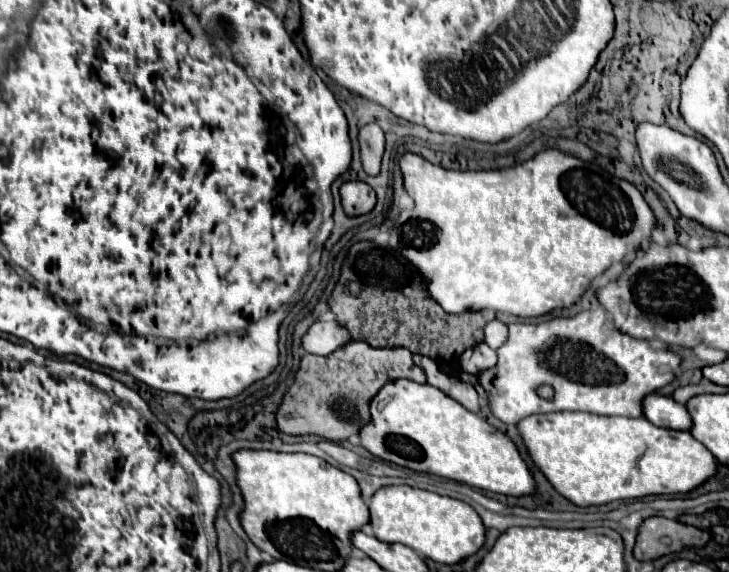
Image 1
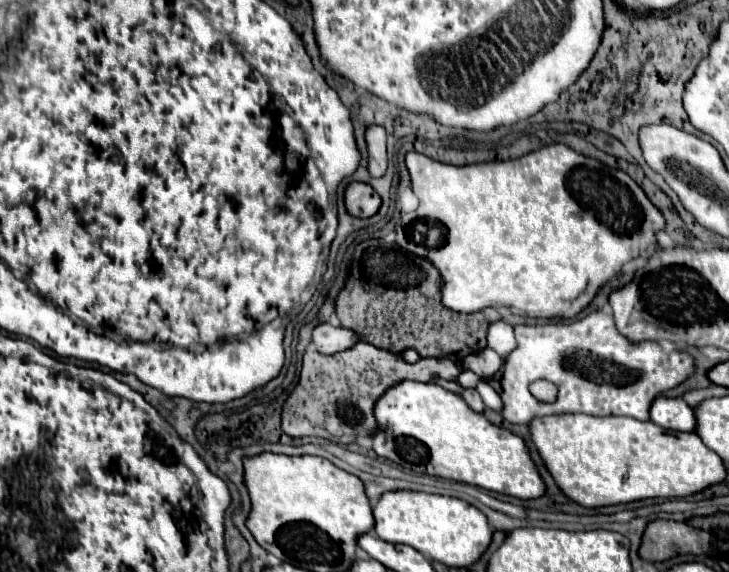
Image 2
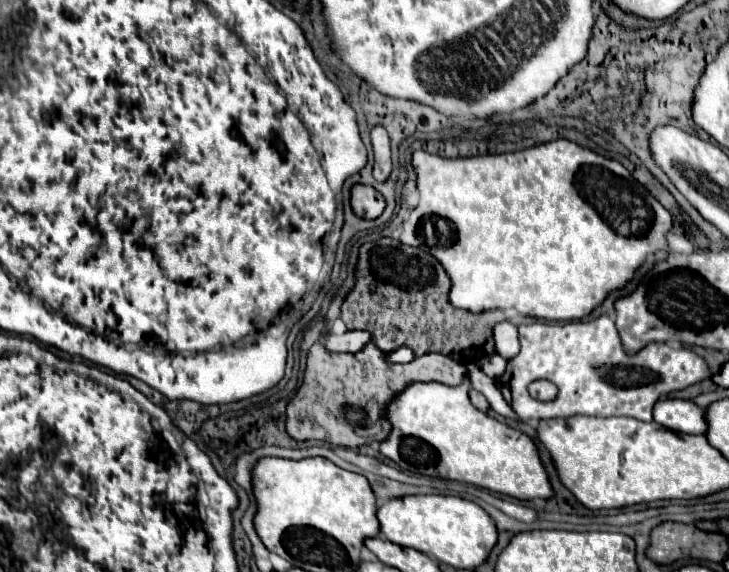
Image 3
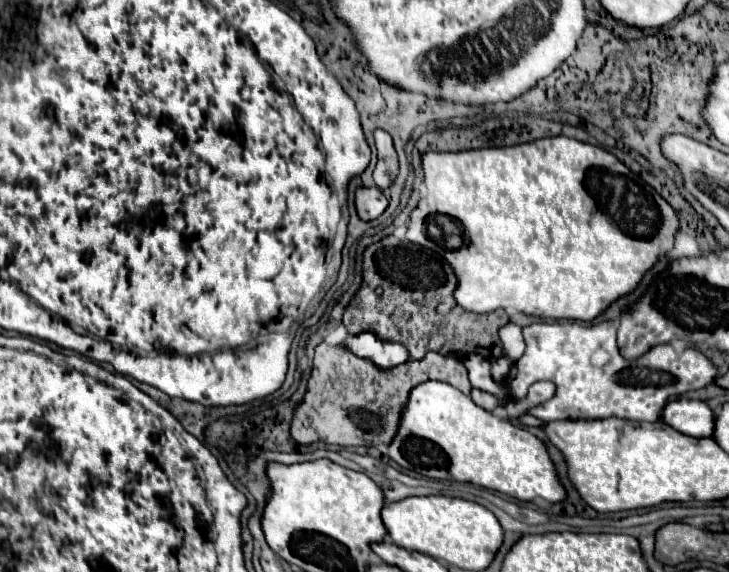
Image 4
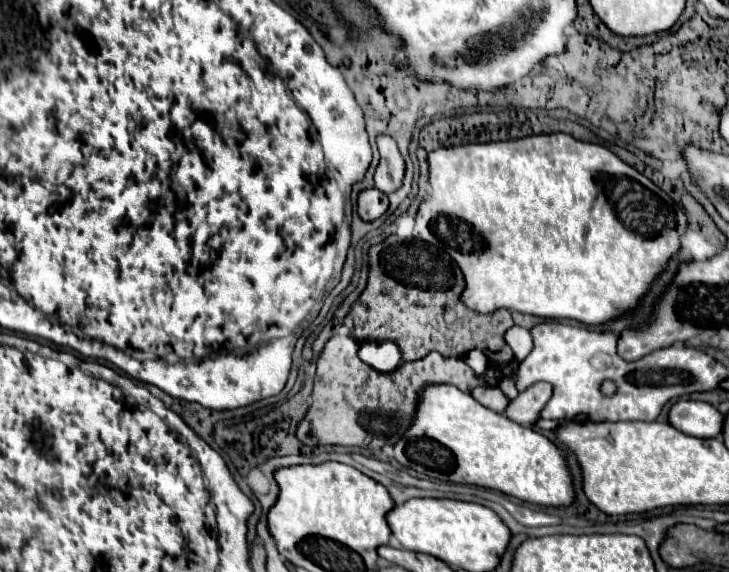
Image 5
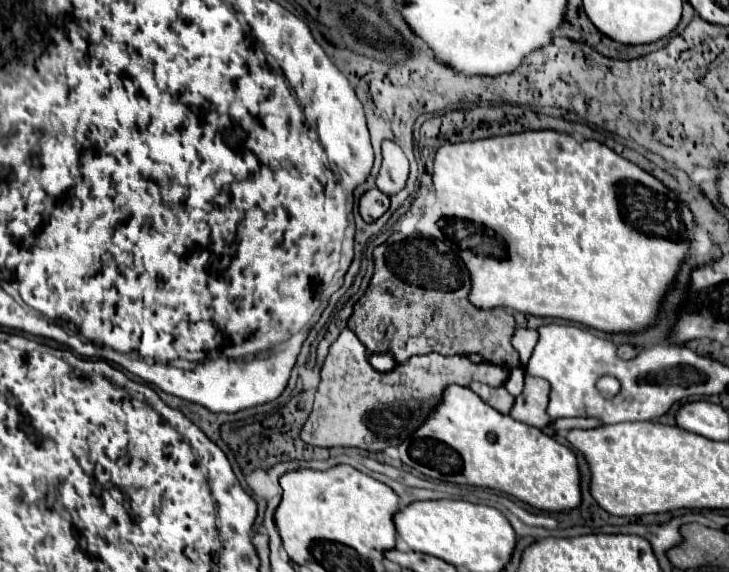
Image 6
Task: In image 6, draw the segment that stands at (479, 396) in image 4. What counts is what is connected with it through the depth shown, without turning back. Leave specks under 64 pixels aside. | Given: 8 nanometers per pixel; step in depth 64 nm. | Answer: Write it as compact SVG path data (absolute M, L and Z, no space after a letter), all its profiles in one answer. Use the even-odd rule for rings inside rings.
M472 382L470 388L472 388L488 406L496 408L496 410L502 412L502 414L508 414L510 408L512 408L512 404L514 404L514 398L512 398L502 386L492 388L492 386L486 386L486 384L482 384L482 382Z

